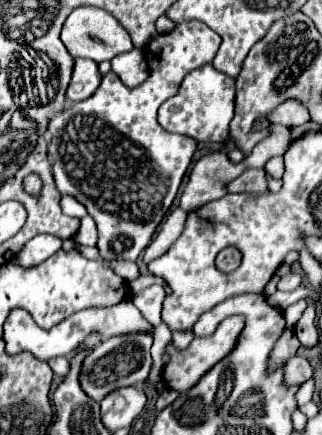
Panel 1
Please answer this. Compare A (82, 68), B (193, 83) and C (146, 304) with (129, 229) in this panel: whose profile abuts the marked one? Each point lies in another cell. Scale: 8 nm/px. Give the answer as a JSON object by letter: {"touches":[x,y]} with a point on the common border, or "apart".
{"A":{"touches":[90,95]},"B":{"touches":[172,97]},"C":"apart"}

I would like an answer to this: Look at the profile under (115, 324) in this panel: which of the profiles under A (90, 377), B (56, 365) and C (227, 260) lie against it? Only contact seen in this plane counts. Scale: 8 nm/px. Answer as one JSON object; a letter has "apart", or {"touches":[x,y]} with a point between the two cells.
{"A":{"touches":[126,333]},"B":{"touches":[58,356]},"C":"apart"}

